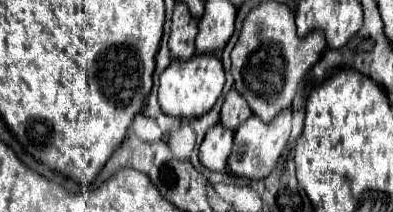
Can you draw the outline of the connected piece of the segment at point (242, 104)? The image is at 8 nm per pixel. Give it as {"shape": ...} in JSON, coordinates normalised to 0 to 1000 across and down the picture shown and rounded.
{"shape":[[[588,420],[562,505],[562,580],[573,599],[583,599],[588,618],[598,618],[608,599],[608,580],[618,580],[634,542],[639,542],[639,514],[634,514],[628,476],[598,420]]]}

